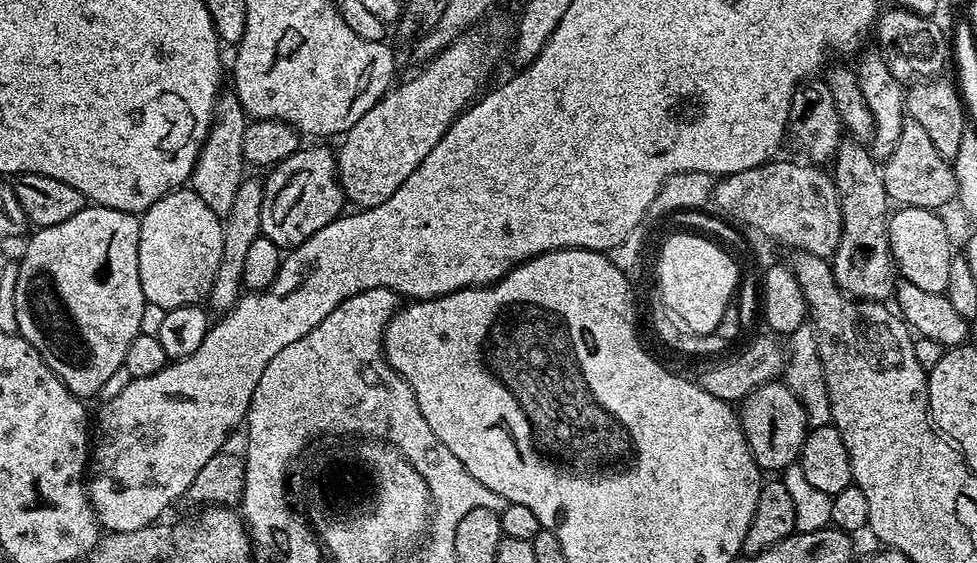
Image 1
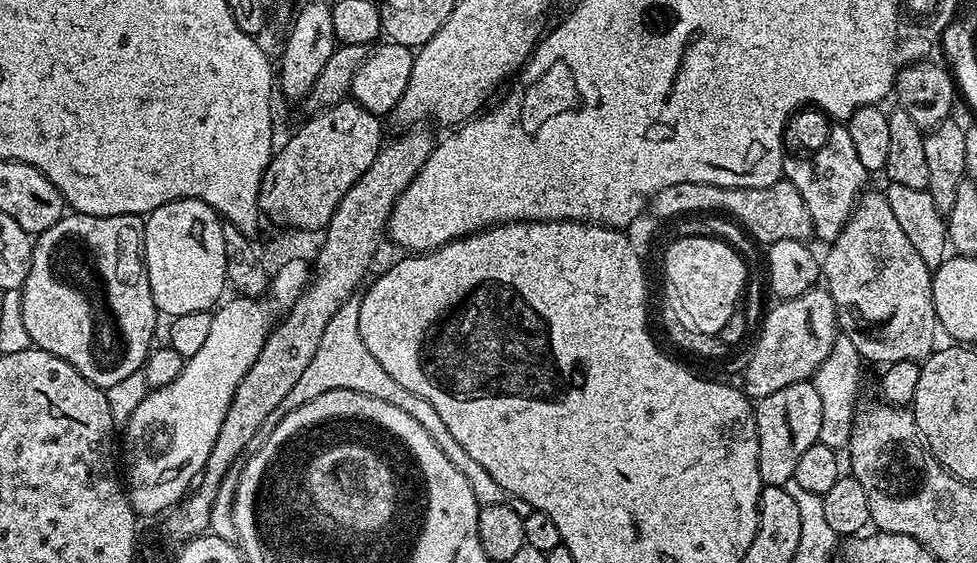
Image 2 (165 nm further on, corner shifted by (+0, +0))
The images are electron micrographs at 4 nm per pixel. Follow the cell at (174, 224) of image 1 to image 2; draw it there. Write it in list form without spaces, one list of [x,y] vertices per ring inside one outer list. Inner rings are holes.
[[[175,200],[166,206],[158,206],[147,213],[144,220],[144,265],[150,278],[150,294],[156,303],[157,313],[164,315],[165,312],[165,317],[171,318],[215,309],[218,301],[225,295],[223,292],[224,288],[226,292],[228,278],[226,245],[222,242],[220,217],[201,200]]]

